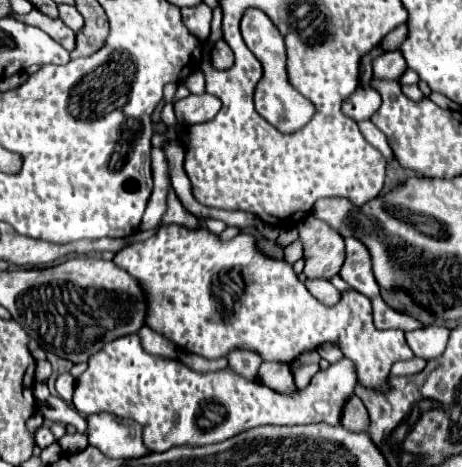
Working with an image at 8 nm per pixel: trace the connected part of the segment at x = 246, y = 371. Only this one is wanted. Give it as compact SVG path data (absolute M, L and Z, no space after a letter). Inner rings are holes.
M236 348L236 350L232 350L226 358L228 358L228 364L230 364L238 374L242 374L244 378L248 378L248 380L252 380L252 382L258 382L256 370L258 370L258 366L260 366L260 356L258 356L256 352Z

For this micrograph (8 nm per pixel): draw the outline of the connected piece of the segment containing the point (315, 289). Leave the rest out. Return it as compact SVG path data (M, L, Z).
M304 282L310 294L320 300L322 304L334 306L340 300L341 293L330 282Z

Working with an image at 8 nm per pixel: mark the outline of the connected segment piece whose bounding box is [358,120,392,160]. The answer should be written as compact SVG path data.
M364 120L364 122L358 122L358 126L360 126L360 132L362 132L362 136L374 146L374 148L378 148L382 154L384 154L384 158L386 160L390 160L392 158L392 150L390 150L390 146L388 146L388 140L386 140L386 136L370 122L370 120Z

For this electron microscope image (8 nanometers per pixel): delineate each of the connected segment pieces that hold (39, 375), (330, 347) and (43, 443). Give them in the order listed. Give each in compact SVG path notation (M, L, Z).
M48 360L36 362L35 379L37 382L46 382L52 374L52 365Z
M324 344L324 346L320 346L320 356L324 358L324 360L328 360L330 364L334 364L334 362L338 362L340 358L342 358L342 350L336 346L336 344Z
M48 426L36 428L36 430L34 430L34 438L36 438L36 444L38 444L40 448L46 448L46 446L50 446L50 444L56 442L56 438L54 438L54 434L50 432Z

